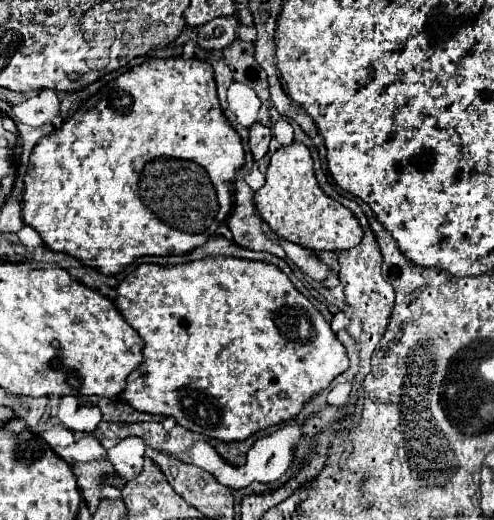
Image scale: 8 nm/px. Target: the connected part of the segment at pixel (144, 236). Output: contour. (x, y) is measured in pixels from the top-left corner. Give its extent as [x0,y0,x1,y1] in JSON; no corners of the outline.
[23,58,245,274]

